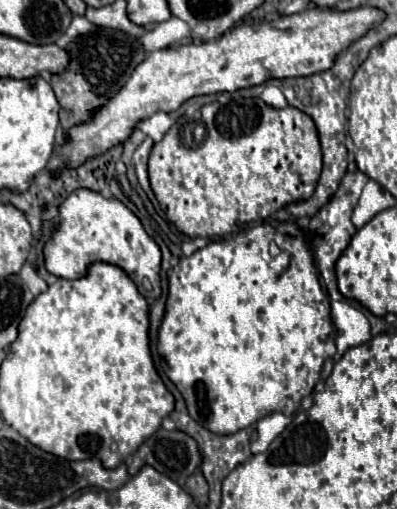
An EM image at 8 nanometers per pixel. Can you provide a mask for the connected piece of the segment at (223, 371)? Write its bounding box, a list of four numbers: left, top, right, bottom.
[157,217,337,435]

